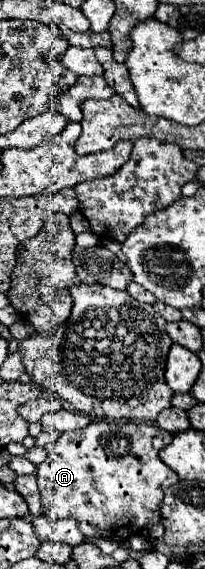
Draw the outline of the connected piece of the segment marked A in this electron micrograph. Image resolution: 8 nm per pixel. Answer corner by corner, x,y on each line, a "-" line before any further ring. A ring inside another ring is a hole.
90,422
82,430
62,432
52,444
46,462
38,468
38,486
42,494
44,514
52,520
74,518
86,538
128,538
140,534
148,524
162,520
160,502
164,490
178,482
178,476
160,460
158,452
168,446
172,434
150,424
116,424
116,422

